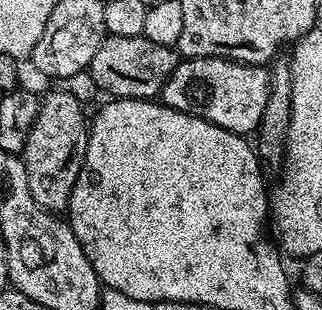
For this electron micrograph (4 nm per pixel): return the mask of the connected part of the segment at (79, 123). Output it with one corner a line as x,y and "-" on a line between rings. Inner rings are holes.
67,90
42,95
37,120
33,120
33,128
29,128
21,155
27,169
30,195
41,208
52,212
66,211
73,196
73,184
77,184
85,160
88,133
89,118
83,115
77,95

